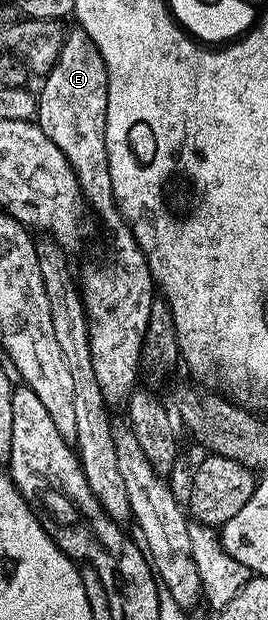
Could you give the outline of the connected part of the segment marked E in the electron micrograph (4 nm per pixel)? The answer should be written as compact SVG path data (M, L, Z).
M76 26L73 29L73 32L67 33L66 39L60 46L60 53L57 54L57 62L52 72L43 77L44 85L41 86L40 92L38 91L38 123L46 138L50 138L50 142L54 142L58 150L62 150L66 162L74 170L80 193L84 196L85 205L90 206L91 215L95 219L97 216L101 226L108 231L108 248L112 251L112 264L96 264L93 268L82 269L78 272L78 287L80 300L84 303L84 313L88 319L88 341L94 366L94 378L98 378L98 386L109 405L123 405L138 384L136 376L138 380L140 352L150 322L150 306L154 299L154 281L144 252L134 238L132 227L124 221L124 215L116 205L114 186L110 182L108 151L104 141L106 102L108 101L106 66L102 62L102 54L98 46L87 36L83 28Z

